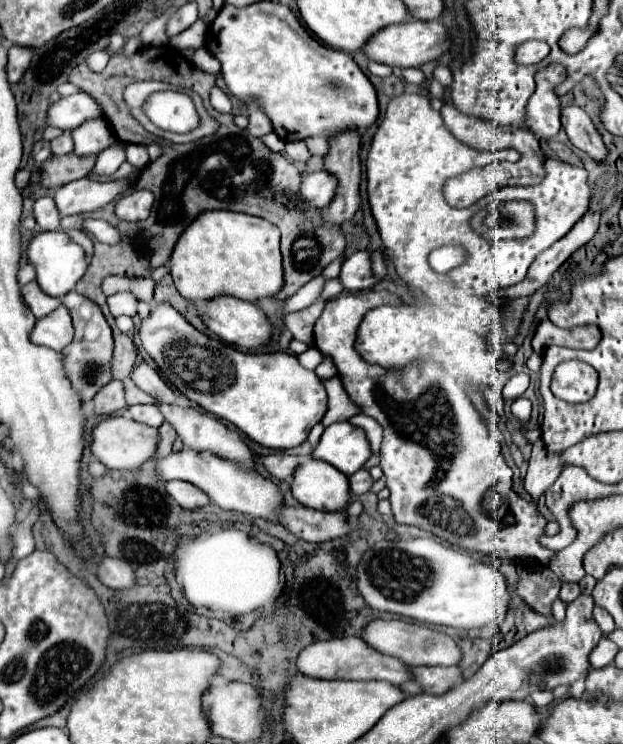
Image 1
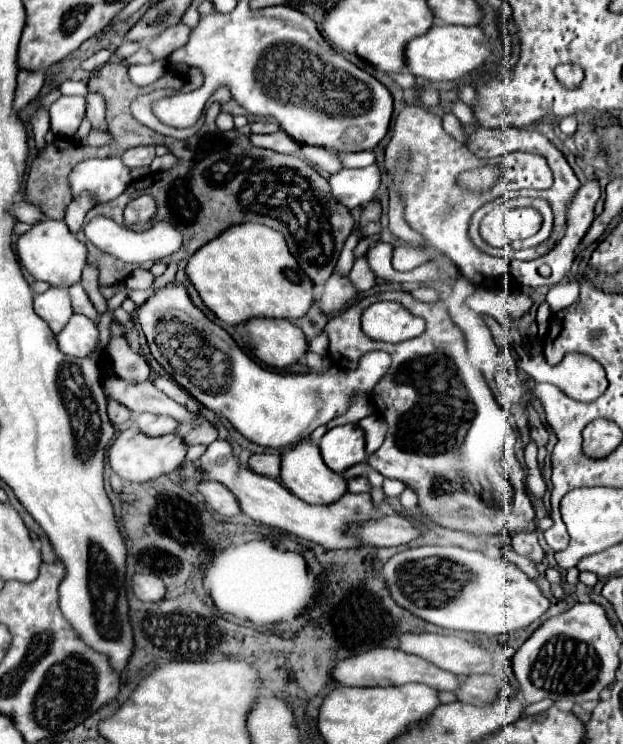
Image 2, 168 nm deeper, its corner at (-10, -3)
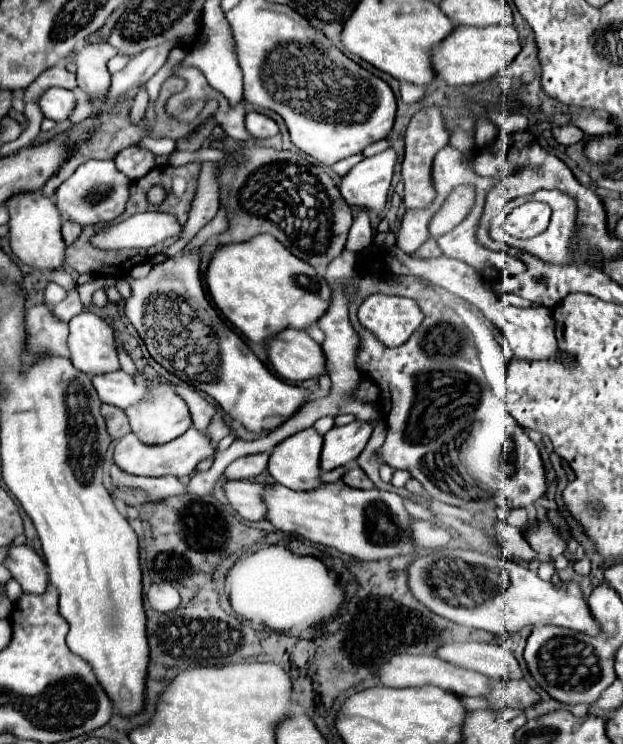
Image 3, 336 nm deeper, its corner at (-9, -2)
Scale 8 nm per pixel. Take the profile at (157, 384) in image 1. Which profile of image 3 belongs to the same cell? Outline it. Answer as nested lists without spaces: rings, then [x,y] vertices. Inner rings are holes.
[[[176,385],[174,389],[176,389],[176,393],[186,401],[186,405],[188,405],[188,409],[190,409],[190,415],[192,415],[192,425],[194,425],[198,431],[206,429],[206,425],[210,423],[212,415],[216,413],[216,407],[214,407],[206,397],[202,397],[200,393],[196,393],[196,391],[194,391],[192,387],[188,387],[188,385]]]

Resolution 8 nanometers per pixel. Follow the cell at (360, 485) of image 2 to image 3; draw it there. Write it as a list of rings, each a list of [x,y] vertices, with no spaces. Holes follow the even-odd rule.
[[[352,465],[346,475],[342,477],[342,481],[348,485],[348,487],[354,487],[354,489],[372,489],[374,483],[368,479],[368,475],[358,467],[358,465]]]

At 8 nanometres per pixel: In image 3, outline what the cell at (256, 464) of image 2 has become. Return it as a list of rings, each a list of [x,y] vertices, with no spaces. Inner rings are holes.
[[[254,453],[232,461],[226,469],[226,479],[252,479],[258,477],[268,465],[268,453]]]

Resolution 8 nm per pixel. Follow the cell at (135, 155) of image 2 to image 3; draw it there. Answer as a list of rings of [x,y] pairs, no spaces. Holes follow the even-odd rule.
[[[134,145],[134,147],[128,147],[128,149],[120,151],[116,155],[114,163],[124,175],[128,175],[132,181],[136,181],[156,167],[156,157],[154,157],[152,151]]]

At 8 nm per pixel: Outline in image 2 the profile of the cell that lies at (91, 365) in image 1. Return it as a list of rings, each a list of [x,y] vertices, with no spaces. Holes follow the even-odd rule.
[[[77,282],[77,284],[73,284],[71,288],[67,288],[67,292],[69,292],[69,298],[71,298],[73,312],[83,314],[83,316],[93,318],[93,320],[97,320],[97,318],[99,318],[99,314],[97,314],[97,310],[93,308],[93,304],[91,304],[91,300],[89,300],[87,292],[83,290],[83,286],[81,286],[79,282]]]

